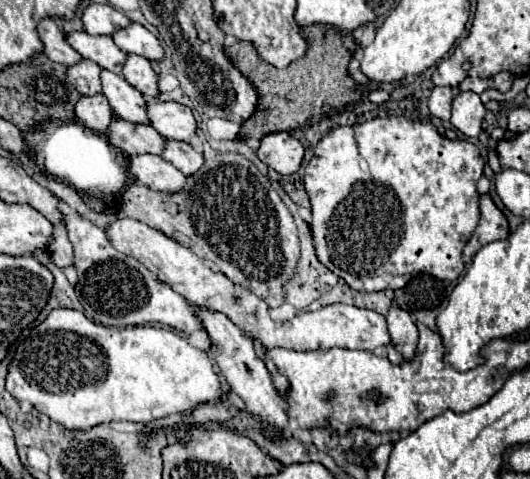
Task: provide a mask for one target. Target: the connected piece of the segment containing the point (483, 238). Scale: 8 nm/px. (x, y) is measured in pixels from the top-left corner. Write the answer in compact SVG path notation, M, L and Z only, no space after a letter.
M482 195L480 197L480 225L464 247L466 261L470 261L474 257L474 253L478 249L482 249L486 243L506 239L508 233L510 233L510 229L508 229L508 221L506 221L504 213L492 203L492 199L488 195Z

